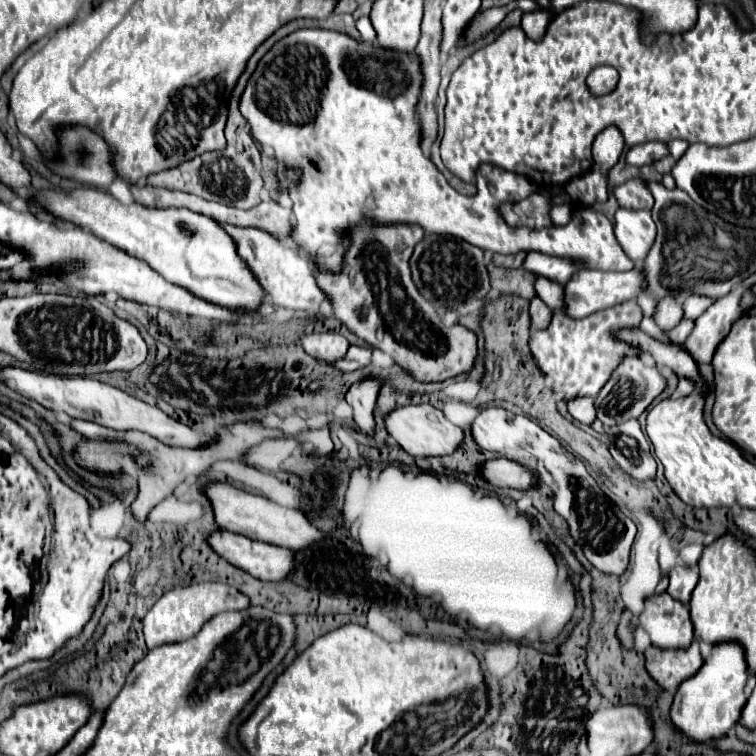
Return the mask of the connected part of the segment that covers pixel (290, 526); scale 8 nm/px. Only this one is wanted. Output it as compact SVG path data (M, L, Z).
M208 482L202 492L210 500L214 520L216 520L218 528L222 528L222 530L236 532L236 534L242 534L242 536L248 536L254 540L264 540L268 544L284 546L290 550L308 548L310 544L324 538L324 534L320 530L316 530L300 510L284 508L280 504L270 502L264 496L256 496L256 494L238 490L226 482Z

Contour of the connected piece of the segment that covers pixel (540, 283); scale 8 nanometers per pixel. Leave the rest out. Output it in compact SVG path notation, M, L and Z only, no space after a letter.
M536 278L534 280L534 290L536 290L536 296L552 310L560 308L560 302L562 302L562 286L560 284L554 284L554 282L548 282L546 278Z

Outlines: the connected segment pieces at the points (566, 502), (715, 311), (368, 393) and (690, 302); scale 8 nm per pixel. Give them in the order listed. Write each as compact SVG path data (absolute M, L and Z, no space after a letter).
M484 408L472 424L472 438L482 450L504 454L508 448L520 446L528 450L536 460L540 460L556 482L554 510L568 522L570 536L582 548L590 564L604 574L620 576L626 572L630 546L636 536L636 524L606 498L580 458L570 454L554 436L550 436L528 416L512 414L504 408Z
M744 286L734 288L730 294L718 298L696 322L694 330L684 342L684 348L696 362L710 364L716 346L730 332L732 324L742 316L740 298L744 294Z
M364 378L364 380L356 382L356 384L352 384L352 388L346 392L346 402L352 406L354 420L356 420L358 428L364 434L372 434L374 432L372 410L376 406L376 398L378 398L380 388L382 388L380 380Z
M688 296L684 300L684 320L696 320L712 302L706 296Z

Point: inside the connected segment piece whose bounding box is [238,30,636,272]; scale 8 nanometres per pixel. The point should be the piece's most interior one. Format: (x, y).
(363, 142)

